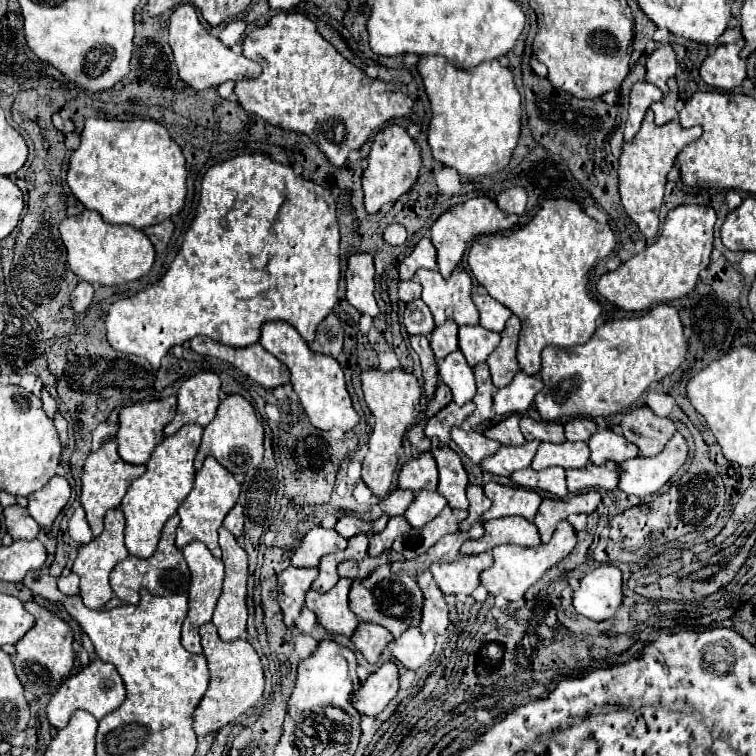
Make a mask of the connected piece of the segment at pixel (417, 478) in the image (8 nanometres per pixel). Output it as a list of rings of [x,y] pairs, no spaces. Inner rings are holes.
[[[420,452],[418,458],[406,462],[398,474],[398,486],[408,488],[412,492],[418,490],[436,490],[438,472],[432,452]]]

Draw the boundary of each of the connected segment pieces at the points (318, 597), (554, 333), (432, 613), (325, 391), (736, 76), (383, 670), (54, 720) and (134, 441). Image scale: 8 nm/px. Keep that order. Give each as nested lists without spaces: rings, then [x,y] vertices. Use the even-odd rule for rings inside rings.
[[[340,578],[338,584],[320,594],[316,590],[306,592],[306,606],[318,616],[322,626],[330,632],[352,636],[354,628],[358,626],[358,618],[348,608],[348,592],[350,592],[350,578]]]
[[[566,198],[544,202],[538,214],[518,232],[482,234],[472,240],[472,246],[468,250],[468,266],[472,276],[486,288],[486,292],[494,300],[504,304],[514,316],[522,320],[516,356],[520,368],[526,374],[540,372],[540,352],[546,346],[570,348],[590,340],[590,336],[596,330],[596,318],[600,316],[600,306],[586,292],[586,274],[596,264],[596,260],[610,256],[614,246],[616,246],[616,238],[610,226],[600,224],[594,218],[586,216],[576,202]]]
[[[430,570],[418,572],[416,574],[416,582],[422,590],[424,596],[424,604],[422,604],[422,620],[420,620],[420,630],[422,632],[446,632],[450,620],[448,620],[448,606],[444,602],[444,596],[440,592],[440,588],[436,586]]]
[[[272,320],[272,322],[262,324],[260,344],[270,354],[274,354],[280,362],[284,362],[288,366],[290,384],[292,384],[294,392],[298,394],[298,400],[300,400],[304,412],[308,414],[310,422],[318,430],[332,430],[334,426],[338,426],[344,432],[348,432],[358,424],[358,414],[352,408],[352,400],[350,400],[350,394],[346,390],[344,372],[332,356],[312,352],[308,348],[308,344],[302,340],[302,336],[298,336],[298,332],[282,320]]]
[[[744,40],[718,46],[700,66],[700,78],[714,88],[732,90],[746,78],[746,62],[738,56]]]
[[[384,662],[376,672],[360,682],[360,688],[354,690],[352,706],[360,714],[378,716],[386,704],[398,692],[398,668],[394,662]]]
[[[94,658],[88,666],[84,666],[82,670],[78,670],[76,674],[68,676],[62,686],[58,688],[58,692],[50,698],[48,706],[46,706],[46,716],[48,722],[54,728],[64,728],[70,720],[70,716],[76,710],[86,710],[90,712],[96,720],[100,720],[102,716],[106,716],[108,712],[112,712],[114,708],[118,708],[122,704],[122,700],[126,698],[126,690],[124,690],[124,682],[120,678],[120,674],[116,672],[114,664],[110,662],[102,662],[100,658]]]
[[[166,396],[160,400],[124,406],[120,410],[120,416],[118,416],[118,432],[116,432],[120,458],[130,462],[130,464],[146,464],[152,450],[164,440],[162,430],[174,418],[174,412],[176,412],[176,396]]]

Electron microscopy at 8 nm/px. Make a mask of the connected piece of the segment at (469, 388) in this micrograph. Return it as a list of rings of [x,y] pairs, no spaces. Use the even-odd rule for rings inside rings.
[[[456,350],[442,362],[438,362],[438,376],[452,390],[452,400],[456,400],[456,404],[466,404],[474,398],[474,374],[472,368],[466,364],[462,352]]]

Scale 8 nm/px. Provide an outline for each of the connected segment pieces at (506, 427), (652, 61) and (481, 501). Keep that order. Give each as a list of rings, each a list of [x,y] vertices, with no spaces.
[[[508,416],[502,422],[494,424],[492,428],[488,428],[484,434],[492,440],[498,440],[500,444],[508,444],[508,446],[520,446],[524,440],[520,428],[518,428],[518,416]]]
[[[670,44],[656,48],[646,60],[646,80],[658,86],[664,94],[668,92],[666,80],[676,74],[676,56]]]
[[[470,484],[466,488],[466,494],[468,494],[468,500],[470,500],[470,506],[468,506],[468,516],[460,524],[460,530],[466,530],[466,528],[470,528],[470,524],[480,522],[482,512],[486,512],[490,508],[490,500],[486,498],[486,494],[482,492],[480,486]]]

